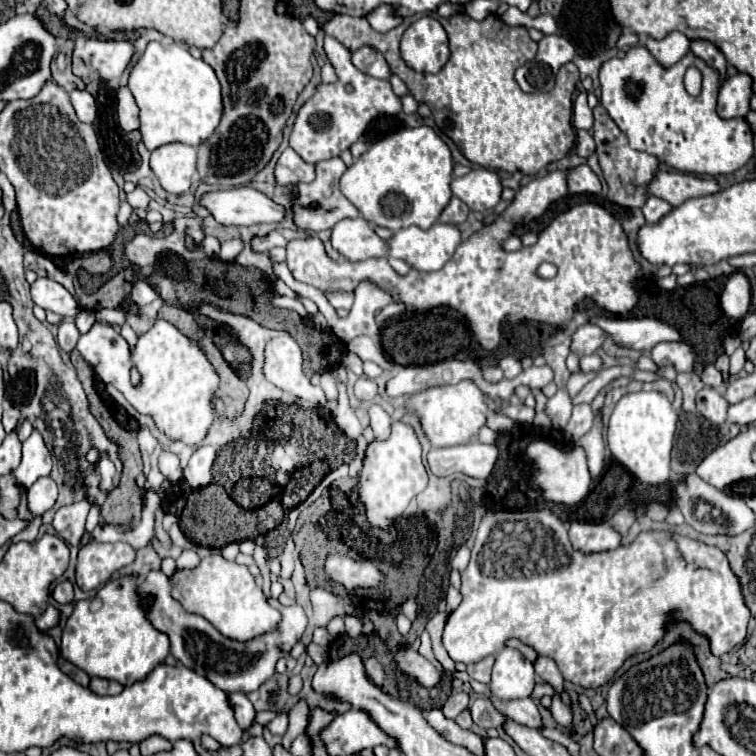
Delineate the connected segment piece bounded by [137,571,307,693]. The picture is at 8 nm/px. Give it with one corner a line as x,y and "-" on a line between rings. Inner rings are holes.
151,571
139,585
137,585
137,595
141,597
141,605
145,609
147,619
151,625
165,633
171,643
171,655
185,665
187,669
193,669
195,673
203,675
209,679
215,687
233,693
233,691
257,691
261,683
265,683
269,677
275,673
275,663
283,653
289,653
289,649
299,641
307,627
307,617
301,609
301,605
291,605
291,607
281,607
283,621
279,623
277,631
265,633
257,639
239,643
233,639
227,639
221,635
209,621
205,621
199,615
187,613
179,601
171,597
171,585
169,579
163,571
-
149,597
153,597
153,603
147,603

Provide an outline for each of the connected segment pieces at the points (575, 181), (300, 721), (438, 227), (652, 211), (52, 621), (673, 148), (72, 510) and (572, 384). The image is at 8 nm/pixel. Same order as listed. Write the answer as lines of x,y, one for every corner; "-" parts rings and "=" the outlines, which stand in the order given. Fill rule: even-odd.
579,165
573,169
571,177
569,177
569,191
573,195
581,195
581,193
591,193
591,195
599,195
601,193
601,181
599,177
589,169
589,165
=
299,701
299,703
291,709
289,715
291,715
291,717
289,717
289,729
287,729
287,733
283,735
283,747
285,747
287,751
291,749
293,739
295,739
299,733
305,731
305,725
307,725
307,705
305,705
305,701
=
435,223
427,231
415,225
393,231
387,249
389,257
403,259
411,269
437,271
453,257
459,243
461,233
455,225
=
649,197
641,211
645,215
645,221
659,221
659,217
663,217
663,213
667,213
667,209
671,209
671,205
667,205
667,201
663,201
659,197
=
49,605
47,609
45,609
45,613
41,615
41,617
37,617
37,627
39,629
51,629
51,627
55,627
57,623
59,623
59,619
61,619
61,611
59,609
55,609
53,605
=
637,45
631,47
625,57
605,61
599,71
599,81
601,105
629,137
629,143
677,171
709,177
729,175
753,157
751,127
743,117
723,119
717,115
721,75
693,53
687,53
673,67
663,67
647,47
-
691,65
703,75
703,91
697,97
691,97
683,85
683,75
=
85,495
83,501
61,507
61,511
55,513
53,527
57,529
59,537
63,537
69,545
79,545
81,543
81,537
85,533
85,519
87,519
89,509
91,509
91,503
=
573,373
571,377
569,377
569,381
567,381
567,393
569,393
569,397
575,397
589,381
593,379
593,373
589,373
589,375
583,375
583,373

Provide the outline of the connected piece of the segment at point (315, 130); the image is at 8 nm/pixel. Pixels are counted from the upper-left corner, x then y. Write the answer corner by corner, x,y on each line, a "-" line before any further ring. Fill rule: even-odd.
327,35
323,49
337,73
337,81
317,85
317,91
313,93
313,97
309,97
301,105
289,137
291,147
301,155
303,161
311,165
323,159
339,157
341,151
349,149
365,133
367,125
377,115
397,115
401,111
401,99
393,93
389,81
375,79
361,73
351,63
351,51
345,45
341,45
335,37
-
347,85
351,85
353,89
347,91

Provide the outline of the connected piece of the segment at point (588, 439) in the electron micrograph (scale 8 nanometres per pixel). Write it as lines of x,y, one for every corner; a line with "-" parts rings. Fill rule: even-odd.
601,411
595,417
595,423
591,427
591,431
587,431
577,445
585,449
587,455
587,465
589,465
589,473
593,479
597,479
603,471
605,471
605,439
603,439
603,423
601,423

